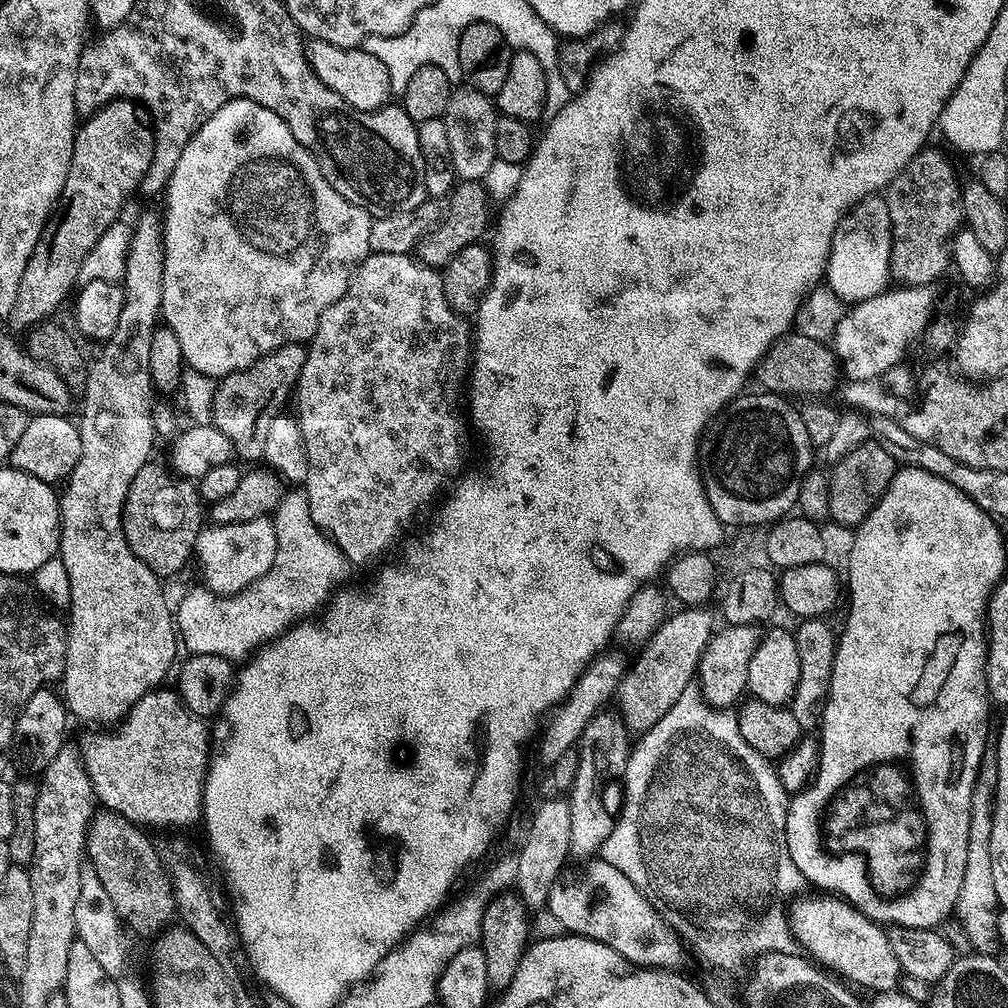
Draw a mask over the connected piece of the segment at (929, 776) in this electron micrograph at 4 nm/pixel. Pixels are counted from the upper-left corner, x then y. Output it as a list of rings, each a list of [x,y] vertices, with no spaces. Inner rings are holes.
[[[904,468],[897,471],[892,479],[892,485],[884,492],[884,497],[876,503],[875,508],[866,517],[859,521],[860,529],[852,540],[852,549],[848,552],[848,584],[846,580],[846,592],[852,595],[852,605],[848,608],[848,621],[844,624],[844,632],[839,633],[836,645],[836,657],[834,658],[834,670],[832,681],[828,687],[828,698],[822,705],[822,728],[824,733],[819,733],[820,762],[807,788],[803,792],[795,793],[791,797],[792,809],[784,820],[784,832],[782,828],[782,840],[788,843],[788,856],[797,873],[810,878],[816,885],[816,876],[820,876],[820,840],[824,840],[824,848],[832,848],[832,864],[828,864],[828,880],[832,884],[844,884],[844,888],[838,893],[839,899],[849,903],[853,908],[867,918],[875,920],[881,926],[894,924],[897,929],[923,929],[932,930],[949,915],[955,913],[956,903],[960,898],[960,891],[964,885],[966,874],[966,860],[968,858],[968,843],[970,842],[970,820],[972,818],[972,791],[976,785],[976,773],[980,771],[980,763],[984,757],[984,749],[989,747],[988,740],[988,695],[987,670],[988,642],[986,639],[986,613],[989,599],[1000,583],[1004,572],[1004,540],[1000,537],[1000,528],[995,519],[982,509],[977,508],[975,502],[960,492],[955,483],[943,480],[924,468]],[[888,756],[904,756],[904,760],[912,760],[916,764],[916,792],[920,792],[920,800],[924,800],[924,812],[928,812],[928,824],[932,824],[932,836],[912,836],[916,844],[916,852],[912,852],[912,860],[888,860],[888,864],[880,864],[876,860],[876,868],[872,868],[872,880],[876,880],[876,892],[868,892],[868,888],[860,888],[860,884],[868,884],[864,876],[864,868],[856,864],[856,860],[848,860],[848,856],[856,856],[856,848],[860,852],[872,852],[872,856],[880,856],[880,852],[888,852],[884,848],[884,836],[852,836],[852,807],[860,800],[864,800],[864,768],[872,764],[872,760],[888,760]],[[880,876],[884,876],[884,892],[880,892]]]

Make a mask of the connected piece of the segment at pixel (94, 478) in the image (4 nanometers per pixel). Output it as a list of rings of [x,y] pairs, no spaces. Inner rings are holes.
[[[144,212],[134,221],[132,229],[132,241],[129,242],[128,257],[125,260],[125,272],[122,277],[122,287],[124,291],[124,305],[121,313],[118,315],[117,328],[109,337],[104,348],[100,352],[97,360],[93,359],[88,366],[88,380],[84,383],[82,395],[84,395],[84,417],[78,420],[80,429],[80,437],[82,438],[82,454],[78,466],[74,466],[71,476],[68,477],[62,488],[62,495],[59,497],[60,502],[60,547],[58,549],[58,559],[62,562],[62,566],[66,566],[66,574],[70,578],[70,613],[72,617],[67,617],[66,627],[68,629],[68,649],[66,650],[66,666],[64,667],[64,675],[62,677],[62,685],[64,684],[64,692],[62,698],[68,705],[68,711],[73,717],[76,716],[80,720],[85,720],[88,724],[112,724],[116,726],[127,716],[128,711],[137,704],[147,692],[153,691],[161,683],[160,680],[168,671],[177,663],[176,660],[176,644],[178,648],[178,636],[174,631],[174,612],[168,608],[168,600],[164,597],[164,588],[161,577],[150,570],[150,566],[146,566],[146,562],[142,562],[142,558],[138,558],[134,554],[134,550],[130,550],[130,546],[126,542],[126,534],[124,533],[124,504],[127,502],[128,491],[134,482],[135,475],[138,470],[142,470],[144,464],[149,463],[153,459],[152,443],[158,440],[156,428],[153,424],[154,401],[152,402],[152,392],[154,393],[154,385],[152,375],[148,367],[150,366],[150,338],[154,334],[154,330],[158,326],[158,317],[161,315],[160,303],[162,302],[162,278],[164,277],[164,221],[161,213]]]

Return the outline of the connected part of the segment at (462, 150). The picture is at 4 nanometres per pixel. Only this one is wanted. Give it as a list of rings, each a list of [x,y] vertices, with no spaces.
[[[471,86],[463,87],[457,87],[452,93],[450,102],[446,102],[446,110],[442,117],[446,126],[446,138],[450,138],[452,164],[455,166],[457,177],[460,180],[483,181],[490,166],[497,160],[494,130],[498,109],[493,97]]]

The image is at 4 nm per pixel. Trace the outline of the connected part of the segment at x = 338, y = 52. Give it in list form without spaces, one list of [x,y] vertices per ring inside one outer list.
[[[312,38],[304,45],[304,56],[320,81],[358,110],[374,112],[385,107],[389,103],[388,96],[393,95],[386,66],[382,66],[382,62],[378,62],[378,58],[374,58],[374,54],[370,54],[362,46],[339,48],[325,40]]]

